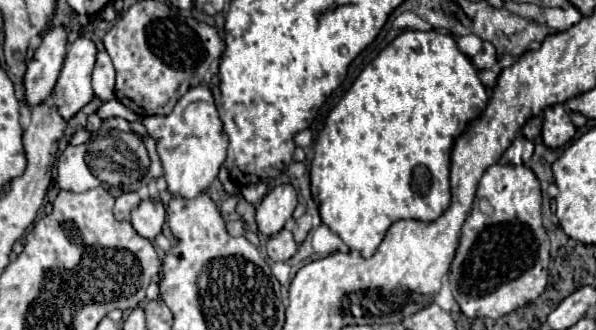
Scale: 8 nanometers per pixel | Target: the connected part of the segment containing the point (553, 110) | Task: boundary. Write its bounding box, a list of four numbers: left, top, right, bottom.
[541,104,575,148]

